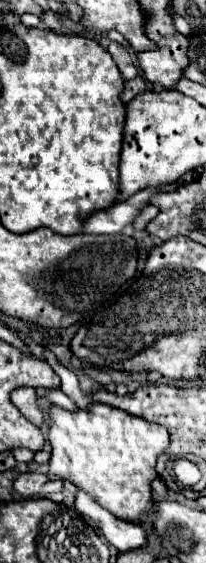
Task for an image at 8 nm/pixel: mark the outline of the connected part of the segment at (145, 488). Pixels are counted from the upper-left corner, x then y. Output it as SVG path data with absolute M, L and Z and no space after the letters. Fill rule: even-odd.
M94 402L90 412L66 412L52 406L48 440L52 444L52 476L70 480L72 484L84 488L118 518L138 522L142 514L152 510L150 484L158 478L156 460L170 446L168 430L164 426L150 424L138 416L100 402Z

